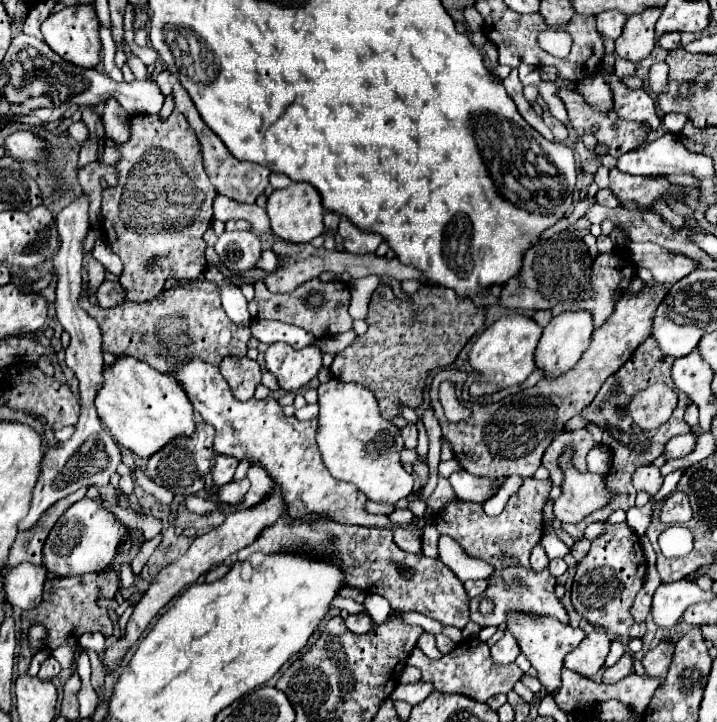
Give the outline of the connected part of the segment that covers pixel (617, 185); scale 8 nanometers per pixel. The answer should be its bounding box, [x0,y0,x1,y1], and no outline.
[609,168,678,208]

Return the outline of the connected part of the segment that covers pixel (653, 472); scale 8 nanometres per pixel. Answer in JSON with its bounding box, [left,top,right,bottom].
[632,466,662,494]

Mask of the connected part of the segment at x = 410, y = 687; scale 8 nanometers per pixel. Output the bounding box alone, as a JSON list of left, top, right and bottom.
[390,682,432,704]

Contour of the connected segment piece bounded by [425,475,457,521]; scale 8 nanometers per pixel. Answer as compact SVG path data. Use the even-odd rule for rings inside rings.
M438 475L437 487L435 488L427 503L427 510L425 514L426 520L430 521L430 518L436 514L444 504L451 502L456 498L457 496L449 484L449 481Z

